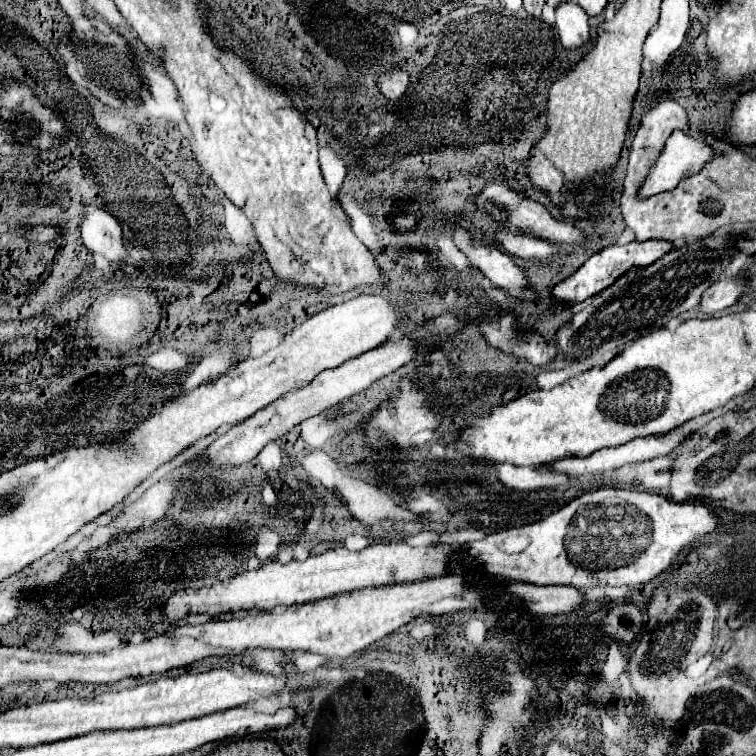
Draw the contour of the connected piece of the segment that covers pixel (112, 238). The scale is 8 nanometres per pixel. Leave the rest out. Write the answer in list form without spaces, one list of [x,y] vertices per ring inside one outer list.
[[[90,206],[86,210],[82,220],[82,238],[88,250],[110,262],[120,262],[126,258],[120,224],[100,208]]]

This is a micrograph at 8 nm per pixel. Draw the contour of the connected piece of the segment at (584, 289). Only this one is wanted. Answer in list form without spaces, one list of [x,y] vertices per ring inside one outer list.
[[[646,240],[646,242],[630,242],[626,246],[608,246],[604,250],[600,250],[598,254],[594,254],[592,258],[588,258],[574,276],[570,276],[568,280],[564,280],[562,284],[558,284],[552,290],[552,296],[558,300],[564,300],[566,304],[576,304],[576,302],[584,302],[588,296],[602,292],[602,288],[612,286],[624,272],[628,272],[630,268],[644,268],[648,264],[654,264],[656,260],[660,260],[660,256],[668,254],[676,244],[666,242],[666,240]]]

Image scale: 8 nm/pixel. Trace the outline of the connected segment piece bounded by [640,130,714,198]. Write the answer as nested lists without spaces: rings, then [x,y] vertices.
[[[674,130],[656,164],[650,168],[650,174],[640,188],[640,196],[648,198],[664,190],[674,190],[686,174],[698,172],[712,156],[714,152],[702,136],[688,136]]]

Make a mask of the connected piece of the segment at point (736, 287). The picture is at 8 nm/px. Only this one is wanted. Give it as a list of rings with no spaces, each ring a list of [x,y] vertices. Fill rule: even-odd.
[[[728,276],[728,278],[724,278],[724,280],[718,280],[718,282],[714,282],[714,284],[704,292],[698,310],[700,310],[702,314],[710,314],[710,316],[712,316],[712,314],[716,314],[716,312],[732,306],[732,304],[740,298],[742,292],[744,292],[744,284],[742,284],[742,280],[736,278],[736,276]]]

